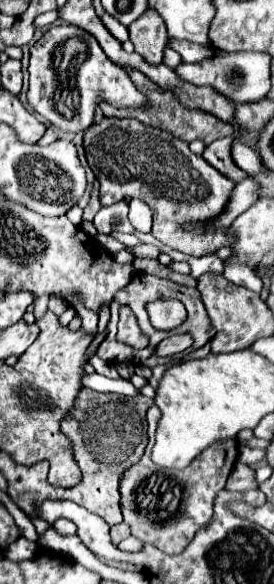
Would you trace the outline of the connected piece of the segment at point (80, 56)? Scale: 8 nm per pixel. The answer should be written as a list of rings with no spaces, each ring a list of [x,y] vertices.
[[[61,24],[47,30],[31,48],[27,102],[49,124],[63,132],[81,132],[93,124],[95,108],[101,100],[113,106],[143,106],[145,98],[129,80],[123,68],[115,66],[99,42],[79,26]]]

